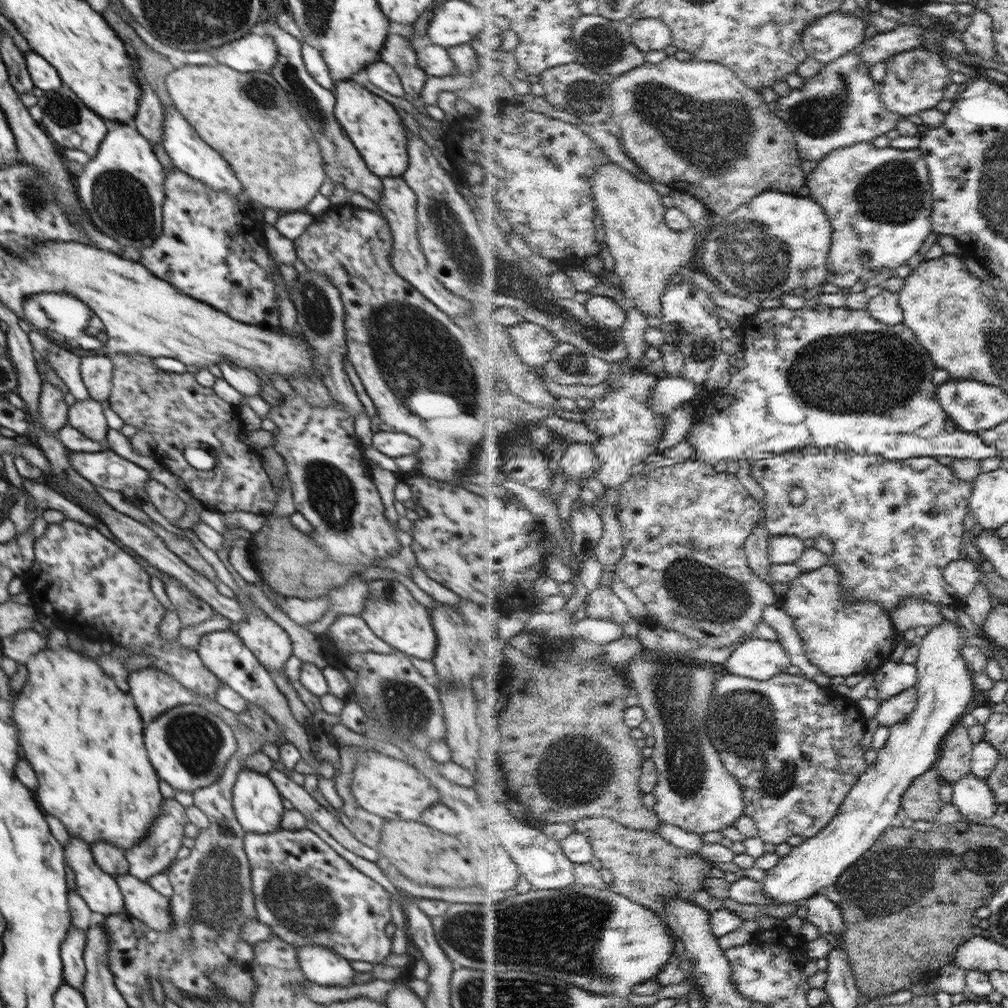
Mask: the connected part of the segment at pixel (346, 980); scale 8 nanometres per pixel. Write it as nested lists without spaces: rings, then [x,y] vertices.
[[[315,944],[298,946],[297,959],[307,980],[320,986],[347,987],[354,984],[355,970],[351,961],[338,953]]]

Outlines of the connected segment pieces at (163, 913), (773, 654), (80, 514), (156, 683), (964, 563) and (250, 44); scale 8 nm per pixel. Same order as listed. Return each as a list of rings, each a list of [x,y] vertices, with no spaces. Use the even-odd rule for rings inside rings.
[[[129,873],[115,877],[124,897],[128,913],[148,928],[168,932],[175,923],[171,915],[170,897],[156,892],[148,883]]]
[[[751,638],[744,641],[725,662],[726,672],[767,681],[786,670],[793,660],[781,641]]]
[[[23,478],[23,486],[25,492],[32,495],[37,502],[36,507],[29,511],[30,514],[33,515],[39,510],[44,511],[48,510],[48,508],[52,508],[52,510],[63,512],[66,519],[75,520],[76,522],[85,524],[90,528],[96,528],[99,519],[90,511],[78,505],[77,502],[74,502],[71,498],[61,495],[47,485],[36,483],[30,479]]]
[[[152,666],[129,673],[128,685],[130,685],[130,694],[134,696],[136,708],[138,708],[138,712],[140,712],[140,716],[142,716],[144,722],[152,722],[152,720],[158,718],[167,710],[176,708],[177,706],[195,704],[205,708],[208,712],[212,711],[214,714],[217,714],[221,719],[227,721],[233,730],[239,725],[239,716],[237,713],[226,710],[216,700],[208,699],[208,697],[200,697],[200,695],[184,689],[178,681],[172,679],[172,676]]]
[[[967,558],[950,562],[943,573],[943,578],[956,591],[956,595],[964,599],[974,591],[976,583],[982,580],[982,576],[976,565]]]
[[[249,33],[230,44],[217,47],[216,52],[211,53],[216,56],[216,62],[236,72],[271,75],[276,60],[279,60],[278,49],[270,35]]]

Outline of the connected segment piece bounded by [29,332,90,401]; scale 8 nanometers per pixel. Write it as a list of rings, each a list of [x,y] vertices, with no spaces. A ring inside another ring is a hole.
[[[30,332],[29,341],[34,353],[49,362],[49,366],[62,378],[69,391],[75,396],[76,401],[90,399],[81,377],[80,356],[56,346],[54,342],[50,342],[46,336],[42,336],[38,332]]]

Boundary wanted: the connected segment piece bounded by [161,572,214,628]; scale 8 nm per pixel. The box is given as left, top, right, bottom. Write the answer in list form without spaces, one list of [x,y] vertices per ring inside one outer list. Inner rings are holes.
[[[164,572],[161,573],[164,575],[166,593],[176,609],[175,612],[178,614],[180,622],[182,622],[182,628],[193,627],[212,619],[214,612],[209,603],[193,596],[188,590],[184,590],[174,577]]]

